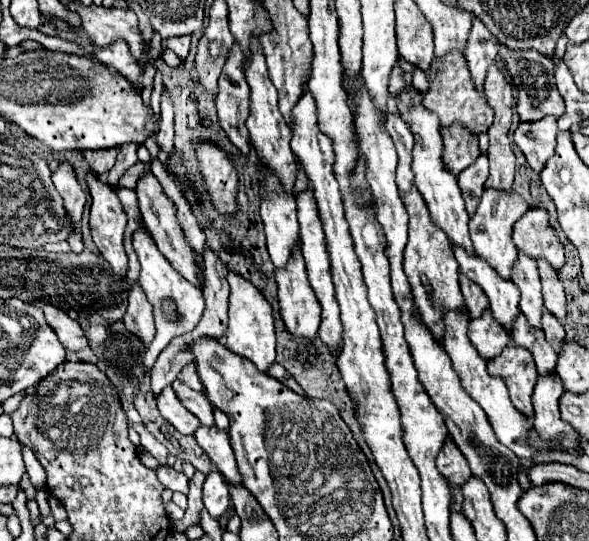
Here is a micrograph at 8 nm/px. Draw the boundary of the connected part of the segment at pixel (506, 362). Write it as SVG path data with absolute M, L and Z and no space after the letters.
M518 345L506 347L498 357L488 361L488 373L504 379L510 399L520 413L524 413L526 417L534 415L530 395L534 391L538 373L530 351Z

